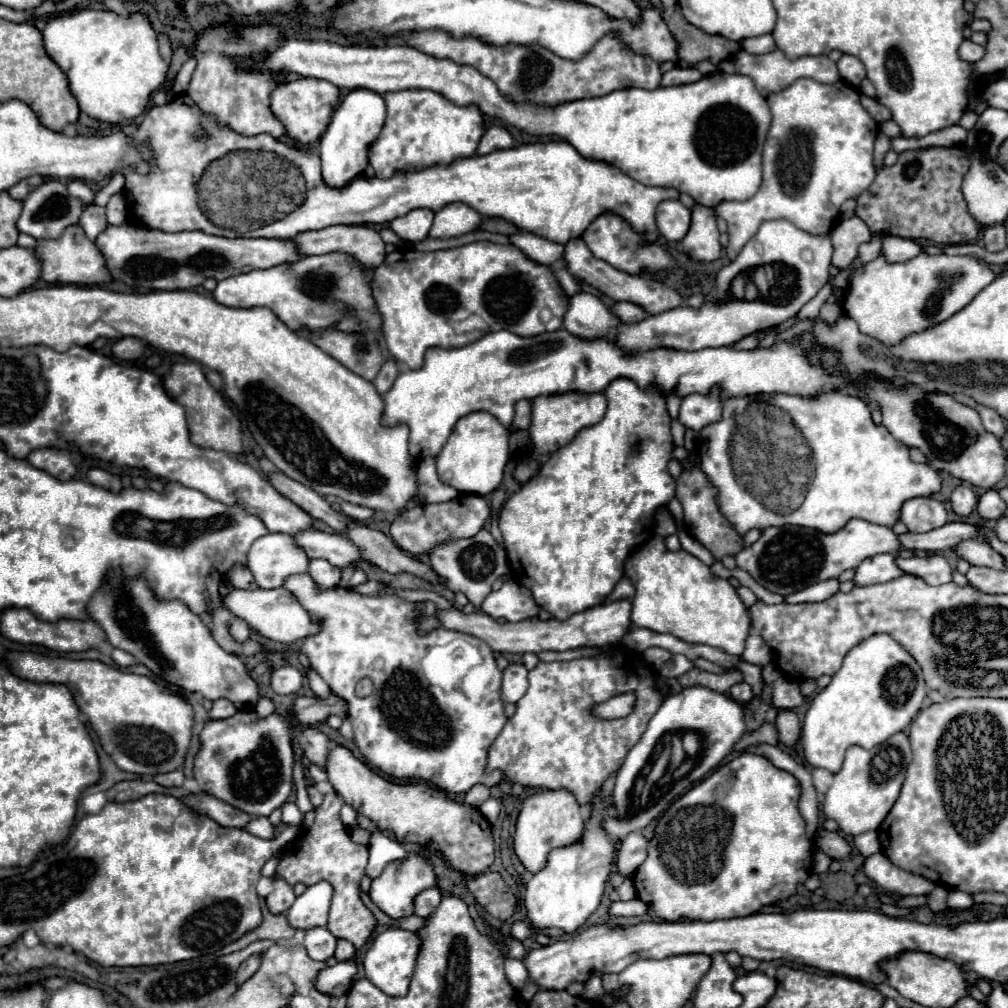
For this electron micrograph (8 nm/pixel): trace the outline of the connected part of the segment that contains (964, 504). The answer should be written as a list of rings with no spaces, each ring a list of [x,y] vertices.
[[[958,486],[954,492],[952,492],[952,498],[950,498],[950,504],[952,504],[952,510],[960,516],[960,518],[968,518],[974,508],[976,508],[976,494],[972,492],[972,488],[968,486]]]

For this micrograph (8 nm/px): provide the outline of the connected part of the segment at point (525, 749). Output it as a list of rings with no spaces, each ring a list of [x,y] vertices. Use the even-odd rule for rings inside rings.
[[[616,648],[610,652],[600,650],[596,656],[570,660],[570,662],[540,662],[528,672],[528,692],[516,702],[516,714],[506,722],[500,736],[494,740],[488,752],[488,770],[502,770],[506,778],[524,788],[536,790],[556,790],[564,788],[572,792],[580,806],[592,802],[594,794],[602,788],[604,780],[620,770],[624,756],[632,746],[638,744],[648,720],[656,714],[656,708],[664,702],[662,692],[656,688],[654,672],[644,664],[636,652]],[[616,692],[632,692],[636,704],[632,712],[620,720],[596,720],[592,708],[596,704],[610,700]]]

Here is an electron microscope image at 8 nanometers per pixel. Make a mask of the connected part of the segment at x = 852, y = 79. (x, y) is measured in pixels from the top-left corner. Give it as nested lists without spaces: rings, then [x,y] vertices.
[[[842,56],[838,60],[838,70],[840,70],[840,78],[846,80],[848,84],[852,84],[854,88],[860,86],[860,82],[864,80],[866,72],[864,72],[864,64],[856,58],[856,56]]]

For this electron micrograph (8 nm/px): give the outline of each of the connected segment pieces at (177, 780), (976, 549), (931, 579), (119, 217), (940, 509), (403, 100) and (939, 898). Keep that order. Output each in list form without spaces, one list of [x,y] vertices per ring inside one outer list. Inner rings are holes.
[[[174,770],[174,772],[166,772],[166,774],[156,774],[152,780],[158,782],[160,786],[180,786],[184,780],[184,774],[182,774],[182,770]]]
[[[966,540],[962,544],[956,546],[958,556],[962,556],[964,560],[968,560],[974,566],[986,566],[986,568],[996,568],[996,570],[1004,570],[1004,556],[998,554],[990,544],[986,542],[978,542],[978,540]]]
[[[928,556],[928,558],[896,558],[898,566],[912,576],[922,578],[930,586],[952,582],[952,568],[948,566],[946,558],[942,556]]]
[[[122,194],[110,198],[110,202],[106,204],[106,214],[108,214],[108,226],[126,224],[126,200]]]
[[[912,498],[902,506],[900,520],[914,534],[924,534],[934,528],[940,528],[948,522],[948,512],[942,502],[934,498]]]
[[[400,90],[400,92],[386,92],[384,102],[388,108],[388,116],[384,128],[376,142],[370,146],[370,164],[380,178],[392,178],[396,172],[408,172],[408,168],[424,168],[424,164],[452,164],[452,160],[460,160],[464,156],[474,156],[478,142],[484,134],[484,118],[480,108],[474,104],[458,106],[452,104],[448,98],[440,96],[432,90]]]
[[[934,890],[932,894],[928,894],[928,906],[932,912],[944,912],[946,910],[946,890]]]

